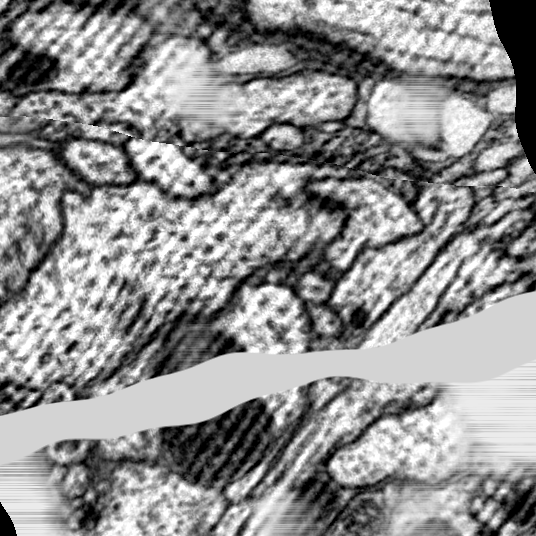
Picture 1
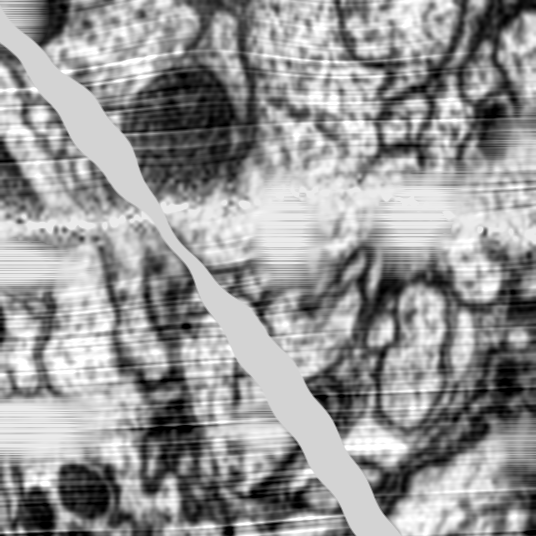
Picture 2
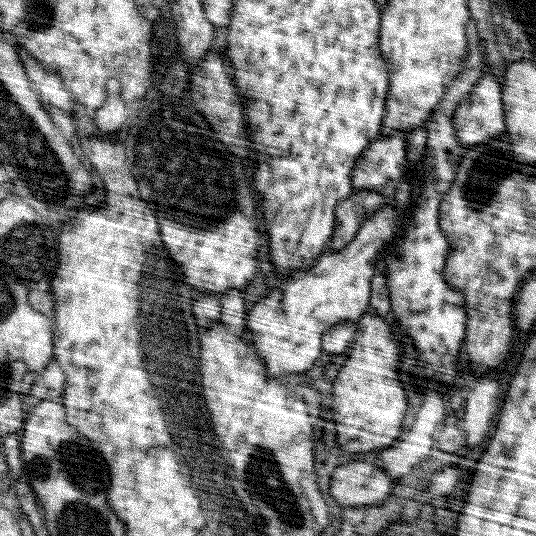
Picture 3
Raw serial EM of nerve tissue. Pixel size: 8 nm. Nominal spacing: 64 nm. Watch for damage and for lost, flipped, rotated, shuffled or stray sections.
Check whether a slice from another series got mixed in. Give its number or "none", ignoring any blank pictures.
none

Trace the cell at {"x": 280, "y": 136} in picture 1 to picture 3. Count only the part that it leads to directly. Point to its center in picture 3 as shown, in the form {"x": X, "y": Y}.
{"x": 335, "y": 341}

